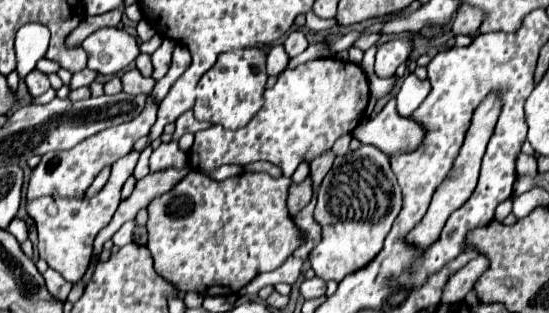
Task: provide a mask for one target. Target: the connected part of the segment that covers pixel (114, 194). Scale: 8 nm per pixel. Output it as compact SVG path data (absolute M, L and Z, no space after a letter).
M130 152L124 158L120 158L116 164L112 164L112 174L102 188L92 198L80 198L80 200L70 200L70 198L36 198L26 202L26 212L34 220L36 230L38 230L38 254L48 262L50 268L60 272L68 282L78 282L84 272L90 266L90 254L92 254L92 242L96 234L112 220L118 204L120 204L120 190L124 182L132 176L134 166L138 162L140 152Z

